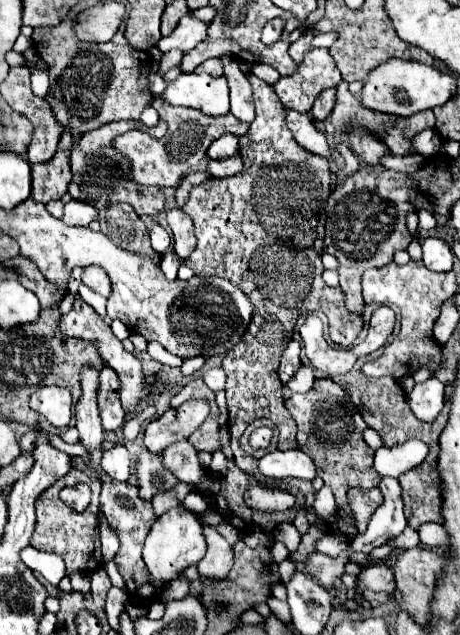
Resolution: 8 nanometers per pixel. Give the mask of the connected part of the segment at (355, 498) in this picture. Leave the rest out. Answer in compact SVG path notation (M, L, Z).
M351 488L349 490L349 506L351 506L351 512L357 520L359 532L365 532L369 518L377 510L377 506L381 506L381 502L383 502L383 494L379 488L371 488L371 490Z

